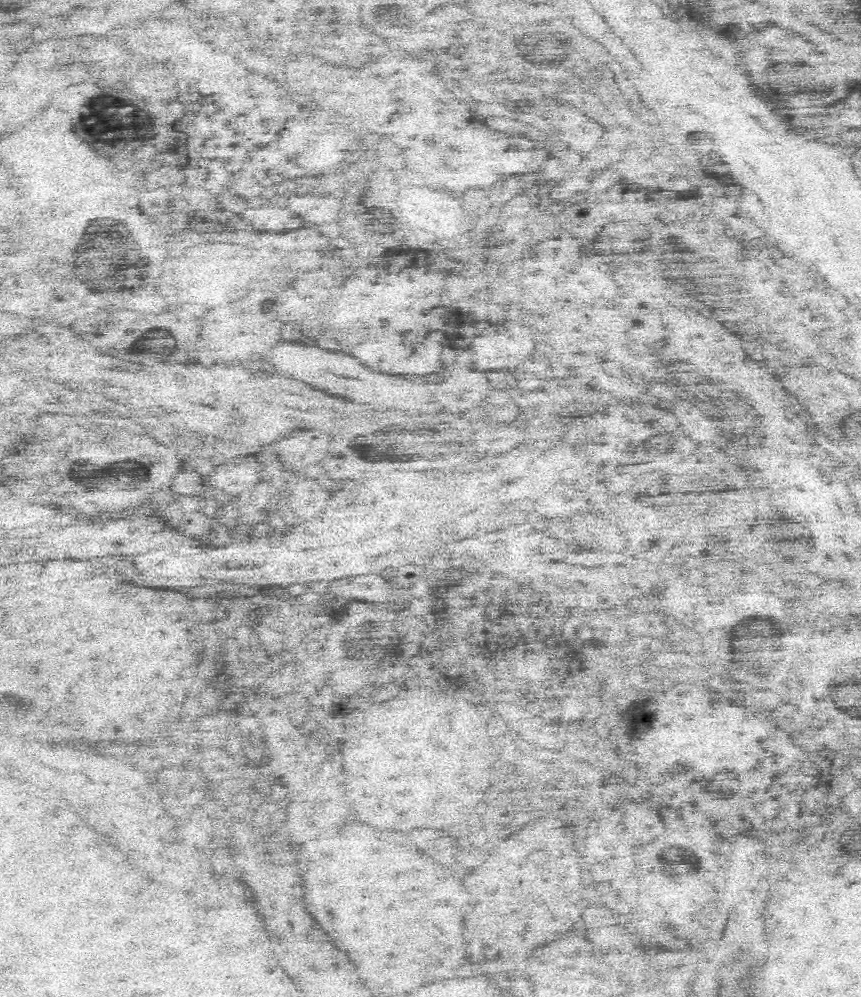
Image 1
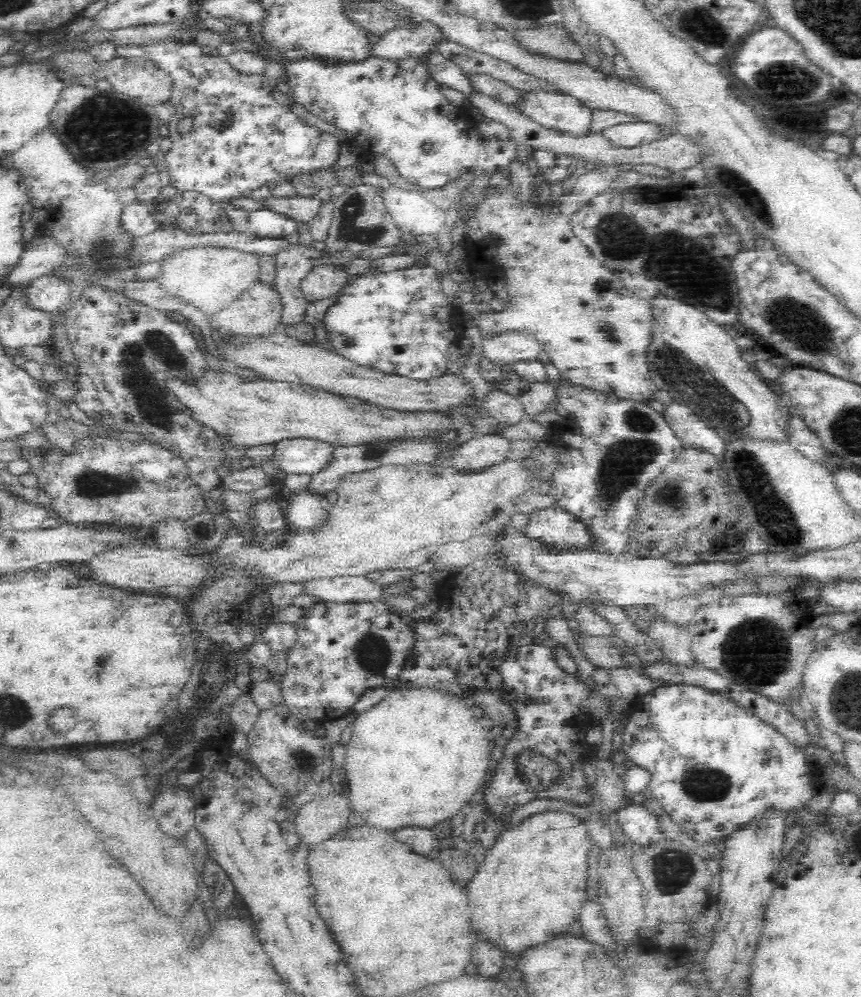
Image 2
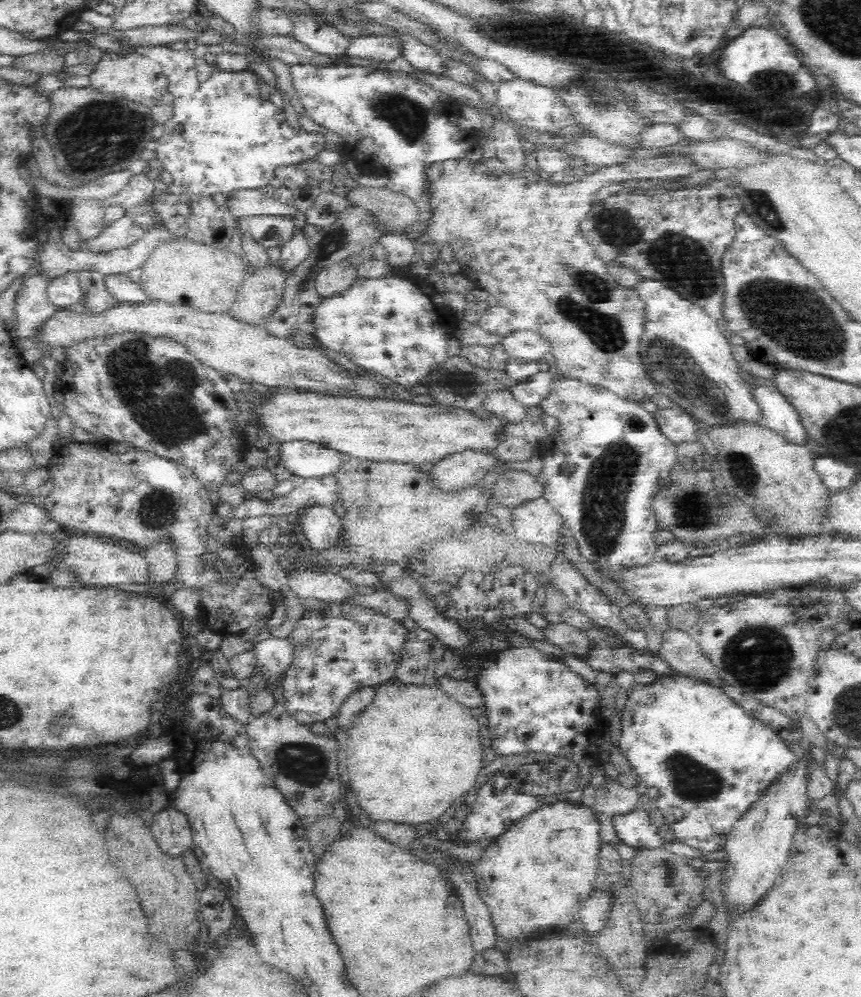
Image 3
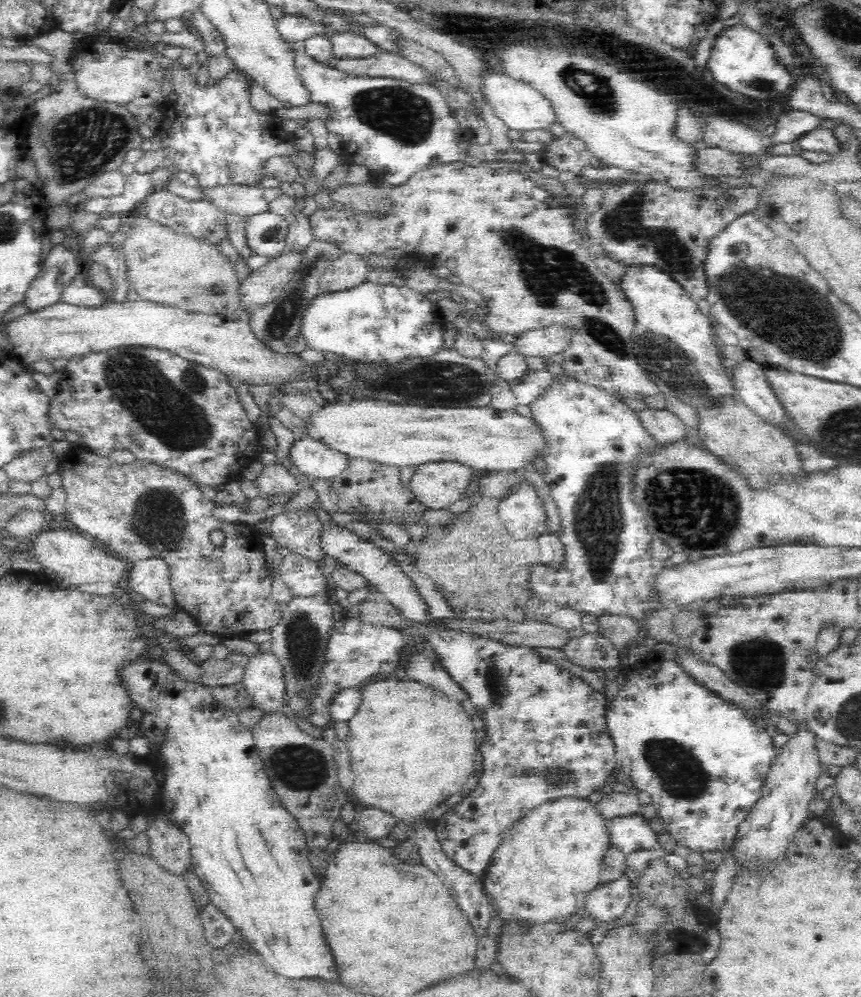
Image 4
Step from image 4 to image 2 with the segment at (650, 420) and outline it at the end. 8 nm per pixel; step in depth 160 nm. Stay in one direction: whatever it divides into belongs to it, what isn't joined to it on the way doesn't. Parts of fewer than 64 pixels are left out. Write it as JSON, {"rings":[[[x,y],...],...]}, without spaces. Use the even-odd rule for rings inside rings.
{"rings":[[[670,402],[661,408],[662,415],[680,437],[684,448],[692,447],[713,454],[719,462],[724,459],[725,441],[708,428],[685,404]]]}

